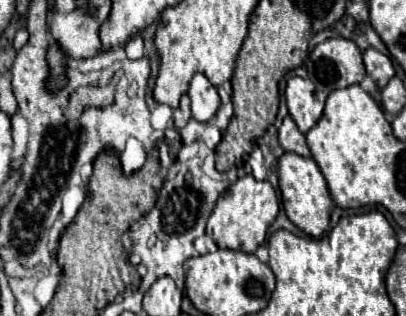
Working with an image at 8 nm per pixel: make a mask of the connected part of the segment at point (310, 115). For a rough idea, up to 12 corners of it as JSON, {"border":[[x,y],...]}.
{"border":[[292,76],[286,104],[306,134],[322,116],[328,92]]}

